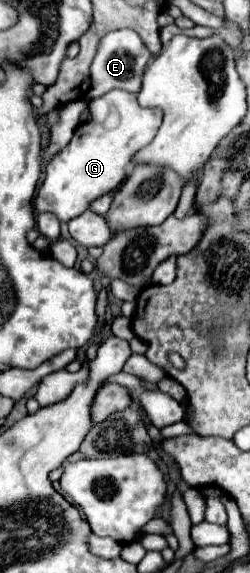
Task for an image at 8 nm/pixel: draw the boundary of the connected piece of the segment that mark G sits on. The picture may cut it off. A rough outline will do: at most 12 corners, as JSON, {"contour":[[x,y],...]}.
{"contour":[[127,90],[89,102],[47,164],[37,212],[61,222],[127,178],[163,120]]}

